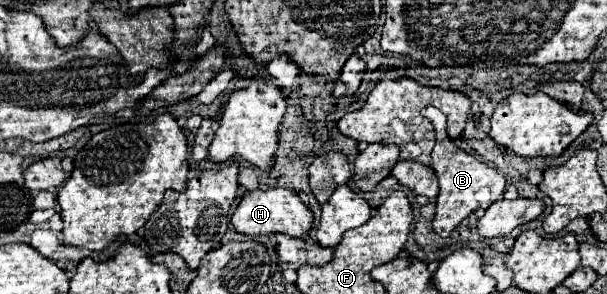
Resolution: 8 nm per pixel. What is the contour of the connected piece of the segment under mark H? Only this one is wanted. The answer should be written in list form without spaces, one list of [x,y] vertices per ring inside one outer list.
[[[256,189],[252,193],[246,193],[236,207],[232,215],[232,225],[238,233],[244,235],[272,235],[272,233],[284,233],[294,239],[302,239],[312,229],[314,217],[312,211],[300,201],[300,197],[292,189]]]

